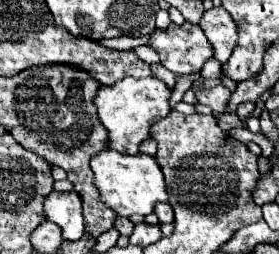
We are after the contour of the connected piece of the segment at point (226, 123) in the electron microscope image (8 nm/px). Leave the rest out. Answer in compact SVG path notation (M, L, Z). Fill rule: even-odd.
M236 113L221 114L216 118L216 121L217 124L220 126L220 128L225 132L235 127L243 127L243 128L247 127L240 121Z

